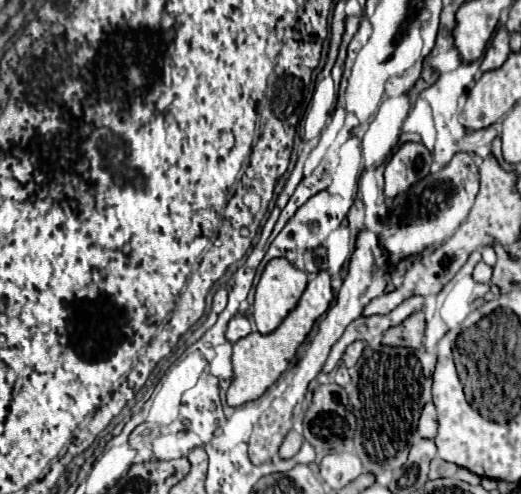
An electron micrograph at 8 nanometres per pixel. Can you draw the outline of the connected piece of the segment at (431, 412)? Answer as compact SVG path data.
M429 402L423 412L421 412L421 420L419 420L419 434L423 438L433 438L437 434L437 410L435 404Z

